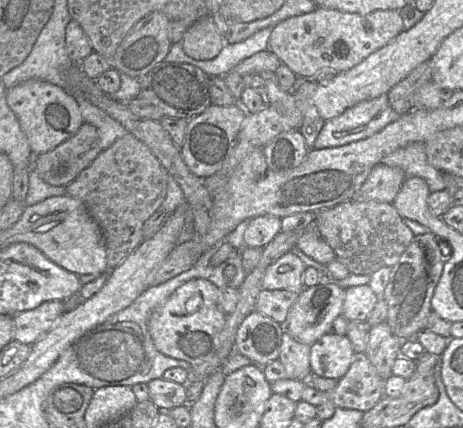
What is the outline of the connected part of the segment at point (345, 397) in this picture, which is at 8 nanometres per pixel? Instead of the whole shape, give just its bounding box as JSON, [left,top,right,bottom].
[301,353,386,412]

